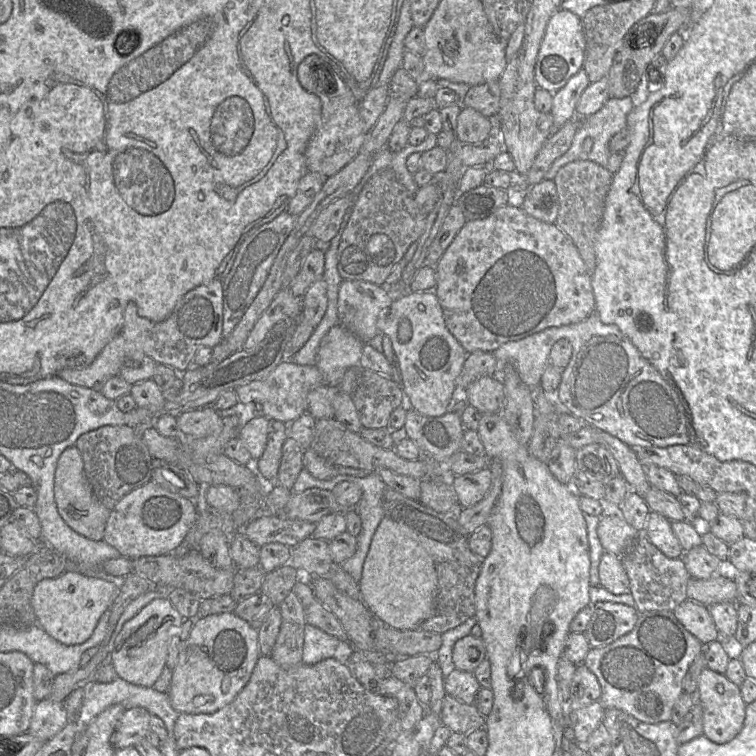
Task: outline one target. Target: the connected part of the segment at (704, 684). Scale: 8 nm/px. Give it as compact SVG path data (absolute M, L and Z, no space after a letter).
M705 667L698 679L697 695L702 705L702 735L714 743L724 744L732 740L741 730L745 719L745 707L740 687L725 674Z

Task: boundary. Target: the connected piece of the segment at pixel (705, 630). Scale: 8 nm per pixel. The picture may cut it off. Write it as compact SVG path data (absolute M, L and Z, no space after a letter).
M687 599L673 610L673 614L705 647L720 639L709 608L703 604Z

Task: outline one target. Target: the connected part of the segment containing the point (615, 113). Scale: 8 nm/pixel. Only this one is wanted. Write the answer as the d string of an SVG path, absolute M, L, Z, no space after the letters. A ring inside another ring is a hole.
M631 96L623 98L609 98L600 110L586 118L580 118L581 122L573 138L571 147L564 155L554 161L548 172L545 174L544 179L553 180L557 172L563 166L576 160L593 161L607 169L608 160L612 154L609 148L609 142L615 134L626 128L627 116L633 108L634 105ZM586 138L593 140L593 145L590 151L584 151L582 146Z

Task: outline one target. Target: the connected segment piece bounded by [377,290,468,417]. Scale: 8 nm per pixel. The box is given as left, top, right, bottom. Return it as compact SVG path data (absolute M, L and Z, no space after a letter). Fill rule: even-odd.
M434 290L410 291L393 300L380 311L377 328L391 340L406 406L429 417L442 416L449 411L457 395L456 381L468 353L448 330ZM403 320L411 325L411 337L406 342L398 338L398 327Z

